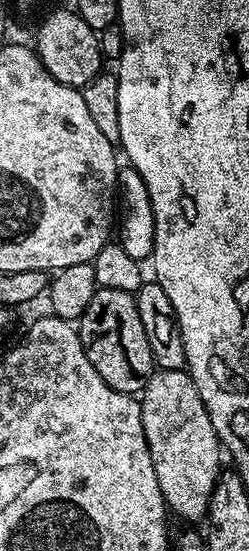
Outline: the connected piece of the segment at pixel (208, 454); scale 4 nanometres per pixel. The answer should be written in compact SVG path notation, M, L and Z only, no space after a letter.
M158 370L150 377L139 402L143 433L166 508L185 519L204 520L209 514L211 493L223 471L223 448L203 405L203 397L195 389L195 381L188 370Z

